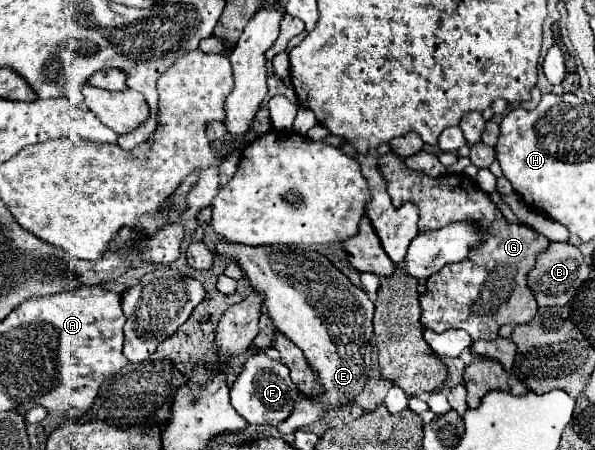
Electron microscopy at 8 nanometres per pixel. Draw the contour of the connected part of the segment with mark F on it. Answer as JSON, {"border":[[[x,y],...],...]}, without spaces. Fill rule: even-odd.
{"border":[[[265,353],[249,357],[243,367],[243,373],[231,387],[231,403],[249,425],[275,425],[285,421],[293,411],[297,395],[299,389],[291,381],[289,369],[283,363],[269,359]]]}

